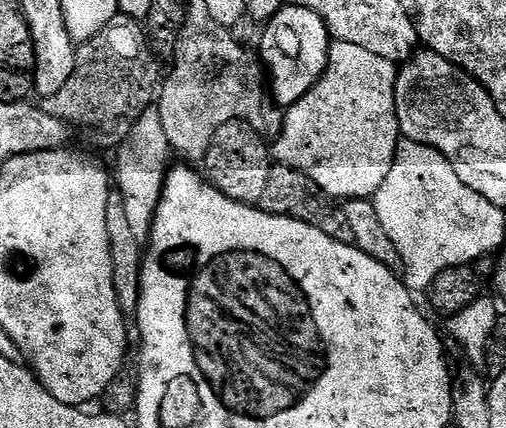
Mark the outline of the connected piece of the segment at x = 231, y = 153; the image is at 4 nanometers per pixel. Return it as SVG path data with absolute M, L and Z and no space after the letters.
M238 119L227 121L214 134L210 143L209 151L212 155L206 153L202 162L207 182L217 187L226 197L237 199L239 203L255 204L262 189L266 189L266 181L270 181L274 159L270 154L269 144L264 144L259 133L260 131L248 122Z

